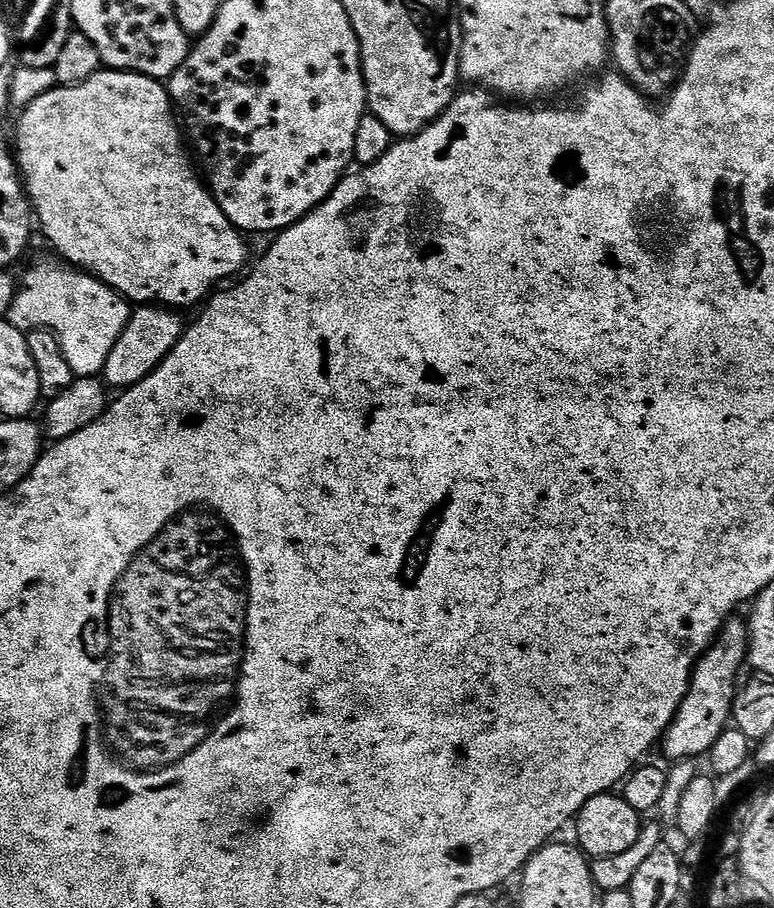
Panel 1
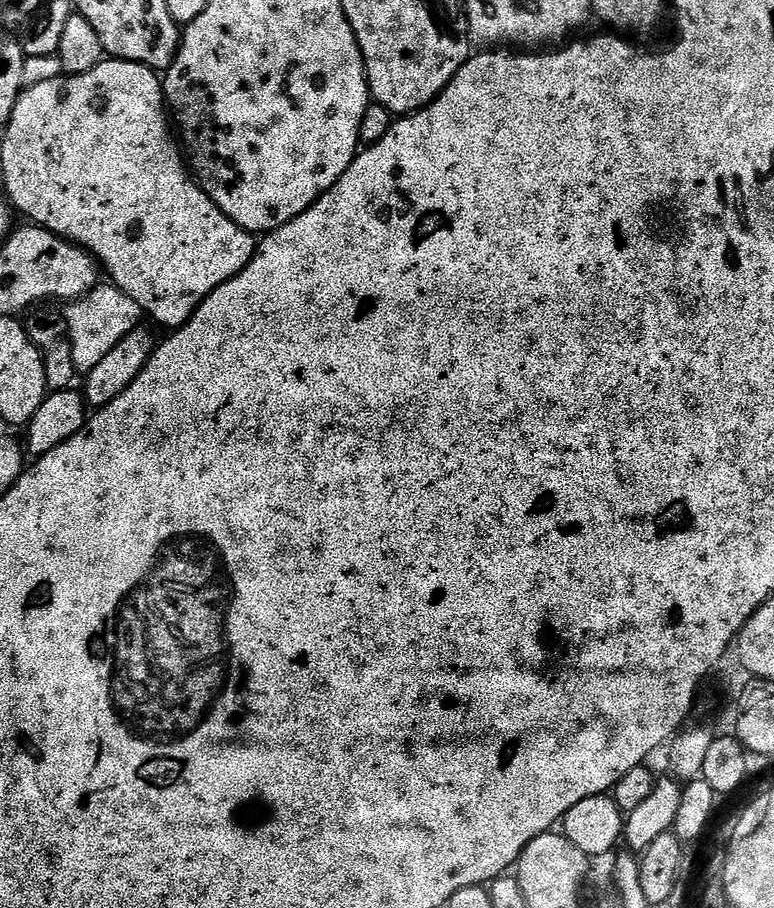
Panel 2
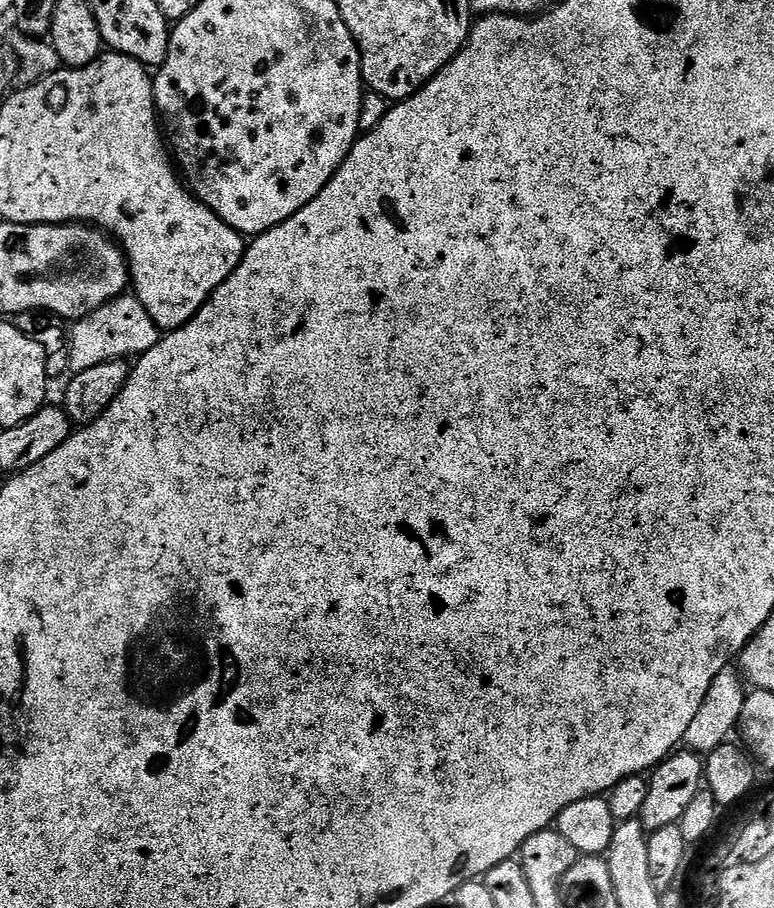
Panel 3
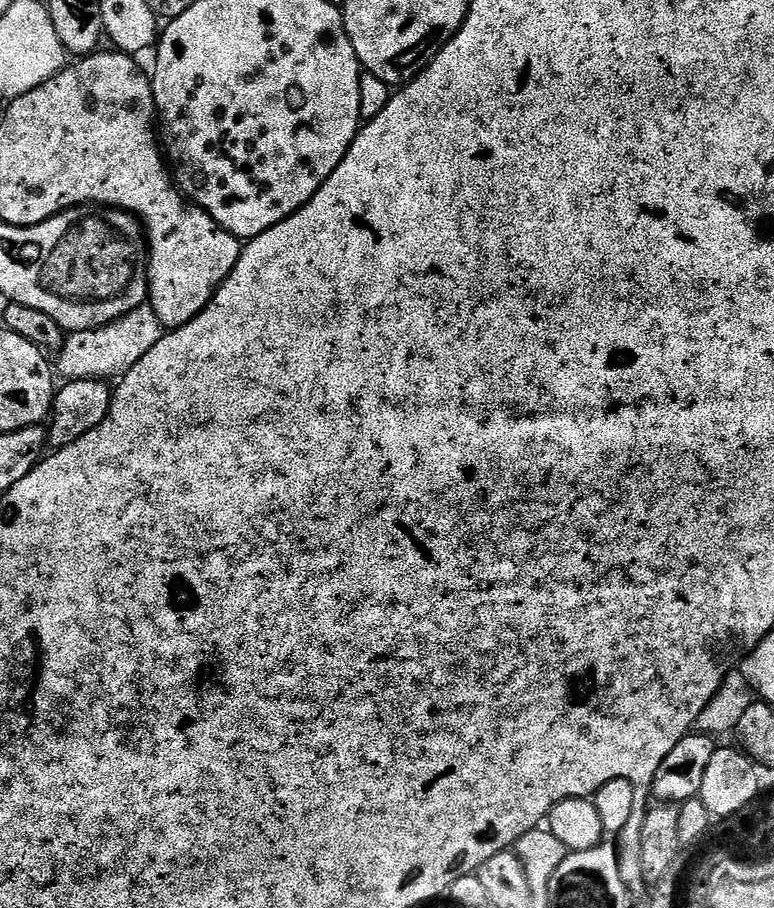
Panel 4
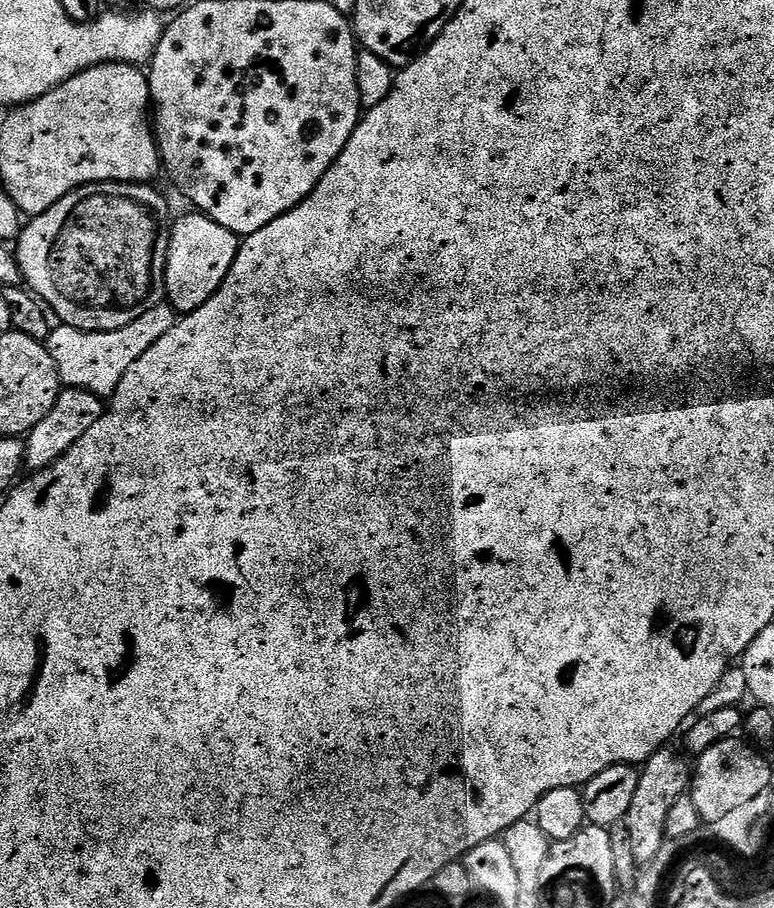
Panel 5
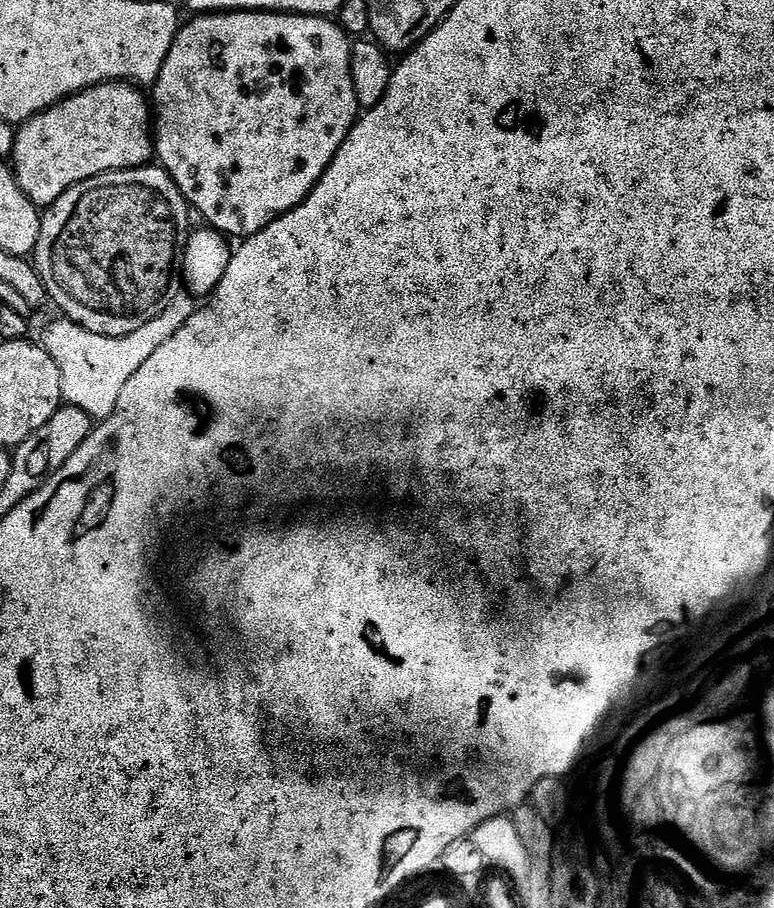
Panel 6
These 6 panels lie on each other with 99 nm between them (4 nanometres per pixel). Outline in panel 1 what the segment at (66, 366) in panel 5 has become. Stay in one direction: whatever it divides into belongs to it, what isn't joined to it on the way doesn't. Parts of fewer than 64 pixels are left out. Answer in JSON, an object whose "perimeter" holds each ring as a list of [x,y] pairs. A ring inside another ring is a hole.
{"perimeter":[[[40,260],[25,274],[6,318],[25,334],[35,328],[50,330],[58,338],[62,354],[76,377],[99,377],[106,366],[106,358],[110,358],[110,350],[114,350],[114,342],[118,342],[122,330],[126,330],[133,305],[96,276],[56,260]]]}

